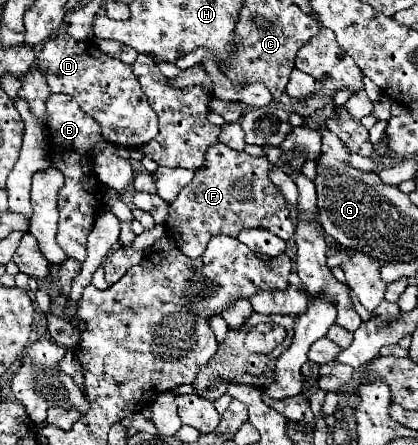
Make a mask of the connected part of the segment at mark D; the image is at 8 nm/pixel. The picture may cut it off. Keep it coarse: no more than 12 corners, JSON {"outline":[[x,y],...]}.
{"outline":[[66,32],[38,52],[70,94],[110,144],[136,150],[158,116],[132,66]]}

